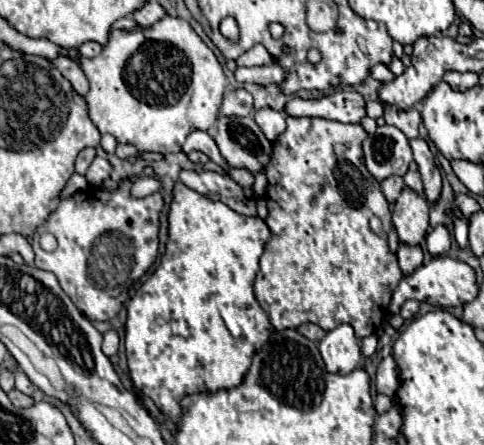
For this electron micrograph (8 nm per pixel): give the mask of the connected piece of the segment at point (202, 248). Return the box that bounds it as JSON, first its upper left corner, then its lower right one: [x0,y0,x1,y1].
[125,182,275,424]

